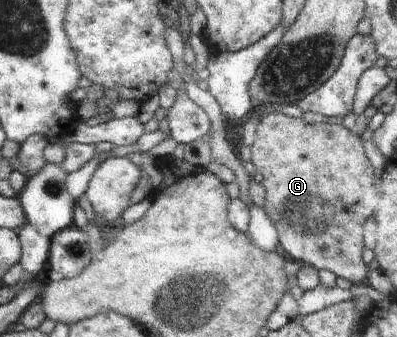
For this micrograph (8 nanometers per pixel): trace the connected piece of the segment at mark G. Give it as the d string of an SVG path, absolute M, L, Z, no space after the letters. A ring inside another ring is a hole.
M268 114L257 124L256 141L251 147L252 163L264 178L266 203L263 208L279 233L280 251L299 264L310 264L319 270L330 270L352 284L367 284L370 271L362 259L364 223L374 218L378 203L376 173L366 157L364 143L351 129L341 124L304 123L302 119Z

